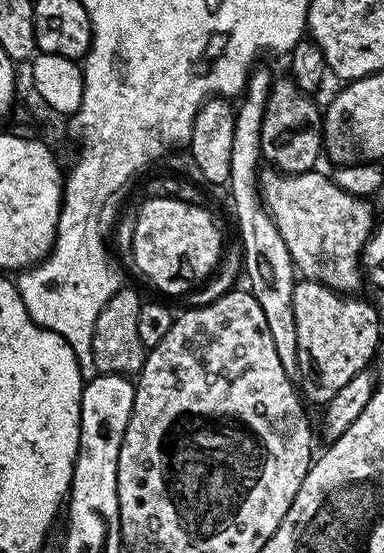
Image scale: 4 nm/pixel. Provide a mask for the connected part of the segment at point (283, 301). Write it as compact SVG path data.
M262 64L256 65L247 76L247 88L243 91L235 106L235 123L233 124L233 157L229 163L229 191L231 190L231 206L235 209L235 222L239 225L239 242L243 245L243 266L247 269L247 278L251 295L261 304L261 312L265 312L265 320L269 323L269 336L273 336L273 345L277 347L277 357L285 364L285 372L292 376L299 373L297 360L297 320L293 320L293 288L297 281L297 271L289 256L289 248L285 240L281 240L281 232L277 224L268 214L259 193L259 171L263 162L261 152L261 120L265 116L265 104L271 95L273 74Z

